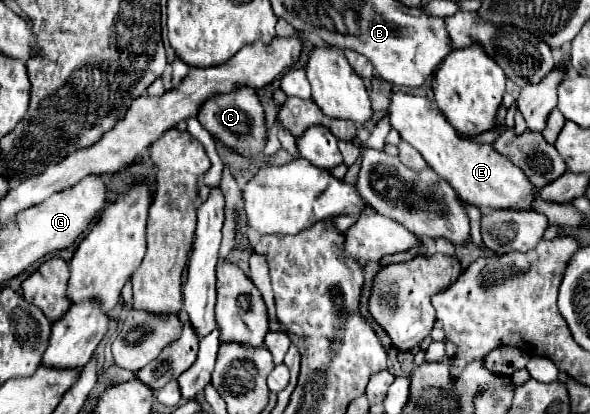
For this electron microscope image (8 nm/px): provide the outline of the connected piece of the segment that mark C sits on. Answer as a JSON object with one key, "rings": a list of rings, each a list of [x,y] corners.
{"rings":[[[237,89],[235,93],[217,95],[211,97],[211,101],[205,101],[205,105],[199,111],[201,125],[223,145],[233,149],[241,155],[257,155],[267,145],[267,125],[265,125],[265,111],[255,95],[255,89]]]}

